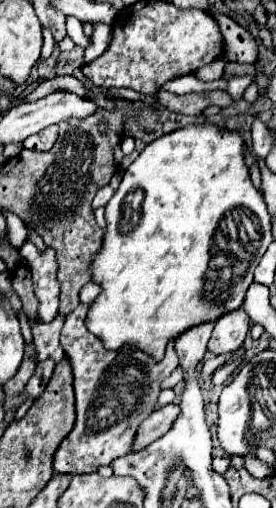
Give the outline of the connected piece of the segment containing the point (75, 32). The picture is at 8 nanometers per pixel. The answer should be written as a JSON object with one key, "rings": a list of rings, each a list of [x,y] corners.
{"rings":[[[68,16],[66,20],[66,26],[68,26],[68,36],[82,48],[86,48],[90,44],[90,38],[82,32],[82,22],[74,22],[72,16]]]}

